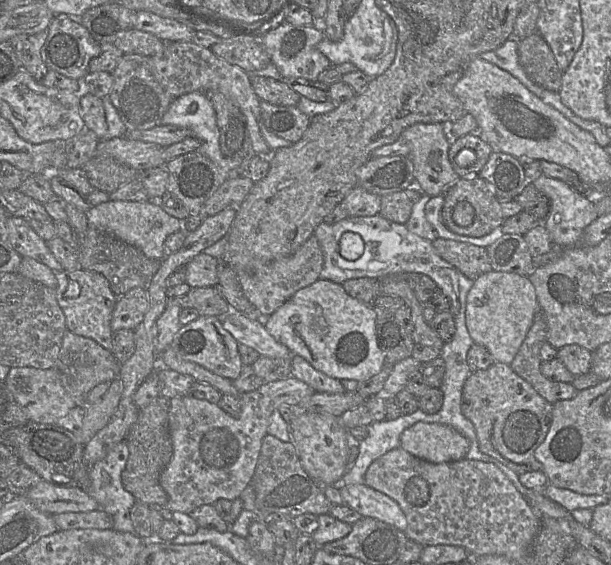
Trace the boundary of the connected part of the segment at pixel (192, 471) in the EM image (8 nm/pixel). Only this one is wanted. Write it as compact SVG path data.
M290 376L290 377L288 377L288 378L284 379L284 380L278 380L278 381L265 383L264 385L259 387L258 389L253 390L251 392L247 392L247 393L241 394L239 396L239 399L240 399L240 402L241 402L241 413L237 417L232 417L231 415L226 413L224 410L222 410L217 404L213 404L213 403L211 403L211 402L209 402L207 400L204 400L204 399L195 398L192 395L176 396L176 397L170 399L170 408L169 408L169 413L168 413L168 424L169 424L169 432L170 432L170 436L171 436L172 446L173 446L173 455L172 455L171 461L164 468L164 470L161 472L161 475L160 475L160 485L162 486L162 488L165 490L165 492L168 495L168 502L167 502L167 504L164 507L158 507L157 510L160 509L160 508L165 508L167 510L170 510L171 512L182 512L182 513L185 513L185 514L190 514L191 512L193 512L194 509L196 509L196 508L198 508L198 507L200 507L202 505L213 505L219 499L226 499L226 500L234 501L235 499L240 497L240 495L244 491L244 489L251 483L252 477L253 477L254 472L255 472L255 468L257 466L258 458L259 458L259 455L260 455L262 440L267 434L267 428L269 426L271 415L272 415L273 411L275 409L278 409L278 407L280 405L282 405L282 404L288 404L288 405L291 405L291 406L297 406L303 399L305 399L307 397L310 397L314 392L315 391L309 385L307 385L303 381L300 381L300 380L296 379L293 376Z

